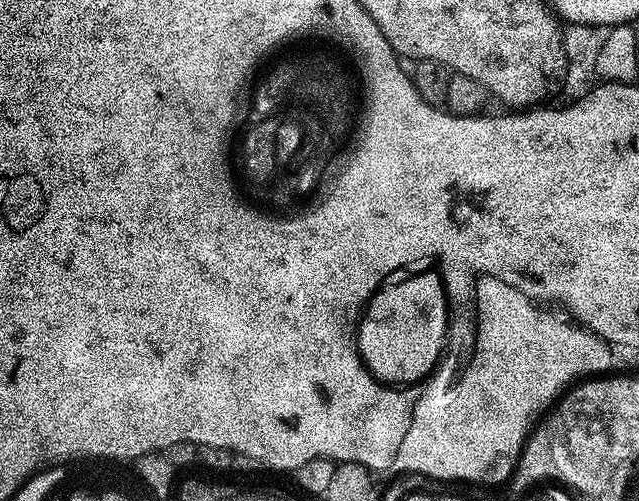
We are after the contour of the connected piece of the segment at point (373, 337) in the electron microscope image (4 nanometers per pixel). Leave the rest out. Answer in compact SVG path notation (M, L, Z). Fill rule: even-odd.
M411 264L397 266L397 287L383 291L375 299L375 303L369 311L369 317L363 325L363 337L361 337L363 351L369 359L369 363L373 365L373 369L377 373L381 373L379 389L383 390L383 377L385 377L385 390L399 393L399 389L403 389L403 379L421 375L435 359L435 353L437 353L437 347L441 341L441 331L447 324L449 324L447 290L442 276L438 273L422 273Z

